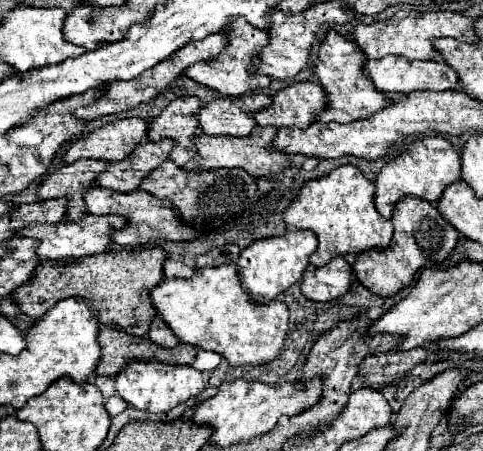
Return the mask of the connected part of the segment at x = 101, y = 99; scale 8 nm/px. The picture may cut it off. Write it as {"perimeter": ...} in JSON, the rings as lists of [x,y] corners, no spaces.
{"perimeter":[[[213,33],[209,35],[207,39],[201,39],[201,41],[195,41],[195,43],[189,43],[187,47],[179,49],[175,55],[171,55],[171,59],[165,59],[163,63],[159,63],[159,67],[151,67],[151,71],[143,71],[143,75],[127,81],[127,83],[111,83],[103,89],[103,93],[87,107],[77,107],[73,111],[73,115],[77,119],[83,119],[83,121],[91,121],[91,119],[97,119],[97,117],[103,117],[103,115],[111,115],[111,113],[121,113],[121,111],[127,111],[127,109],[133,109],[137,107],[139,103],[143,101],[151,101],[155,95],[163,93],[175,79],[181,77],[181,73],[193,65],[193,63],[199,63],[199,61],[207,61],[207,59],[213,59],[215,55],[219,55],[219,51],[223,51],[225,47],[225,41],[227,37],[223,33]]]}

